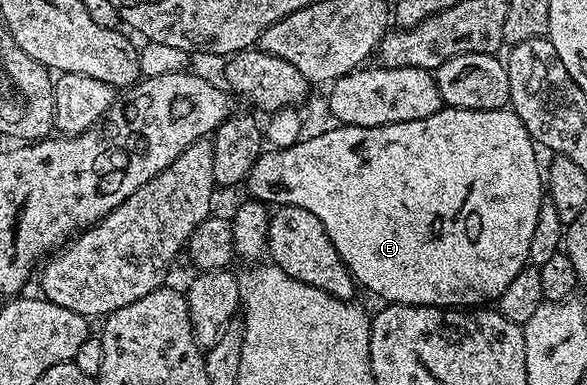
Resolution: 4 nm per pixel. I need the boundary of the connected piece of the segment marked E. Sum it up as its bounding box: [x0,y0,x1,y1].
[246,108,542,308]

